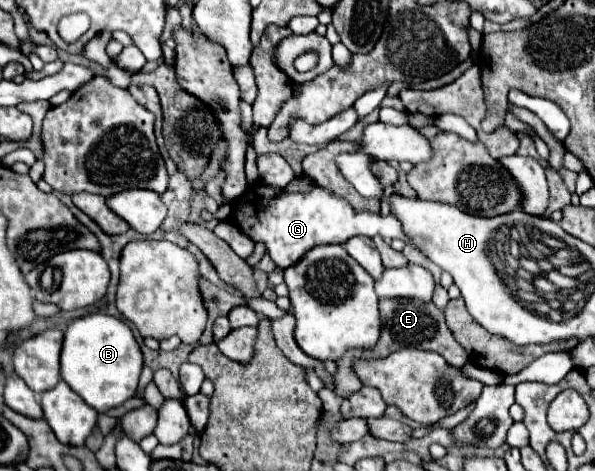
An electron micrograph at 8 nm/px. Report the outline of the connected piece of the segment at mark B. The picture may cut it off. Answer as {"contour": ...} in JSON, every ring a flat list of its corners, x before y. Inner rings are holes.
{"contour":[[90,313,74,319,64,331,60,351,60,375,90,407,104,413,136,395,144,359,126,323,106,313]]}

